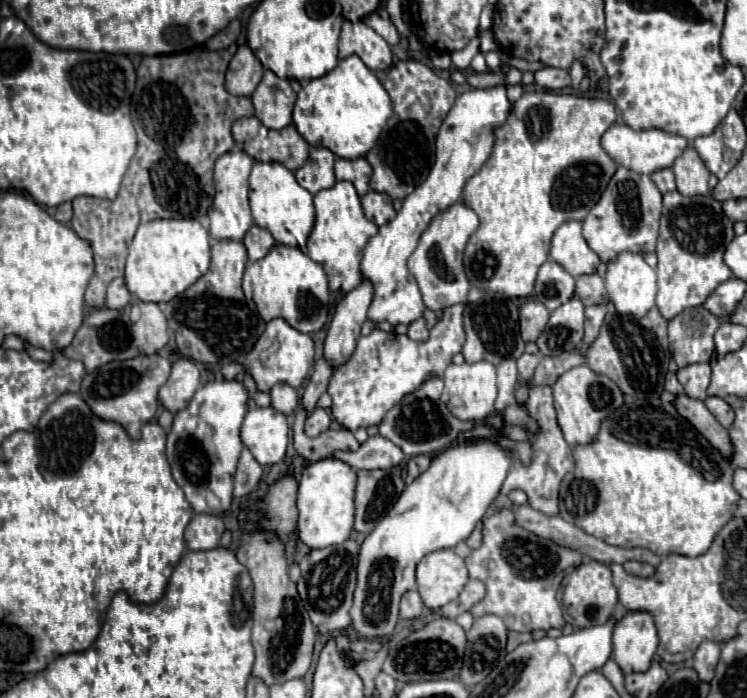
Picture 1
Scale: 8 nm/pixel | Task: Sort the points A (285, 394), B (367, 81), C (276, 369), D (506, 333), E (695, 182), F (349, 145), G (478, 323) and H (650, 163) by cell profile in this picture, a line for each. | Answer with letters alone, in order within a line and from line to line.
A
B F
C
D G
E
H

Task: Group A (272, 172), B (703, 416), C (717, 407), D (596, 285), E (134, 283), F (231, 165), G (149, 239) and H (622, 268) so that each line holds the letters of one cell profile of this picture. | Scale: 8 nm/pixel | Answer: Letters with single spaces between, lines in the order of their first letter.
A
B
C
D
E G
F
H

